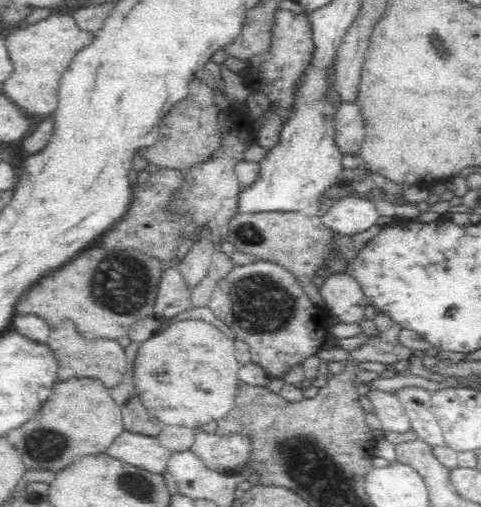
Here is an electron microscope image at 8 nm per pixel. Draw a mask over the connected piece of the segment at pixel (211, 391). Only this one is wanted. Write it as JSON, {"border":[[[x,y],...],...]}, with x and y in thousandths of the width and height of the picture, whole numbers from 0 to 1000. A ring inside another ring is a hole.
{"border":[[[376,631],[343,641],[314,667],[291,677],[279,710],[274,755],[306,815],[351,840],[414,844],[439,828],[455,828],[486,801],[493,777],[497,722],[505,696],[491,688],[493,673],[422,631]]]}

